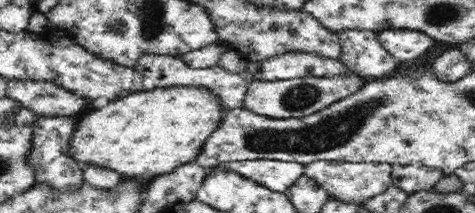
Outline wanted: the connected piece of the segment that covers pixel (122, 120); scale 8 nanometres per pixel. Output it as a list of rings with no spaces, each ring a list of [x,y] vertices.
[[[170,85],[123,94],[79,122],[72,139],[72,154],[78,161],[94,161],[108,165],[120,175],[140,175],[150,181],[200,156],[206,140],[224,119],[226,109],[222,103],[204,85]]]

